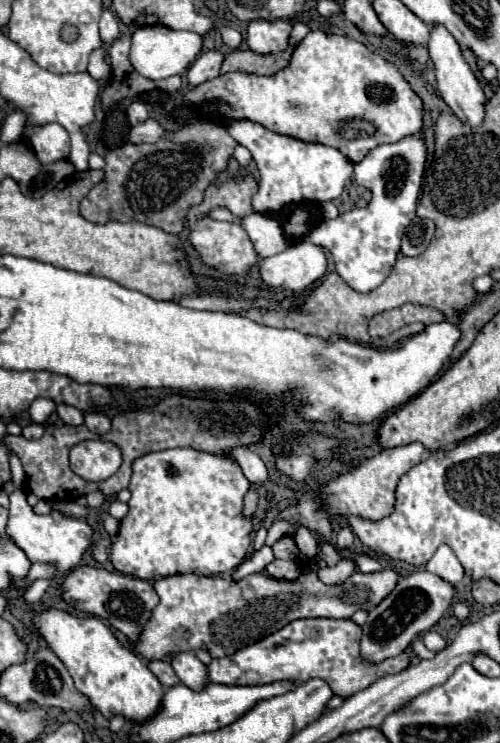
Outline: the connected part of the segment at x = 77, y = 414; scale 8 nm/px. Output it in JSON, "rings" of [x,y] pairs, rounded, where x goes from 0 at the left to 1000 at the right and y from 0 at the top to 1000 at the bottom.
{"rings":[[[120,544],[112,555],[124,563],[124,568],[136,571],[136,573],[160,573],[160,571],[168,571],[168,557],[156,549],[148,549],[148,546]]]}

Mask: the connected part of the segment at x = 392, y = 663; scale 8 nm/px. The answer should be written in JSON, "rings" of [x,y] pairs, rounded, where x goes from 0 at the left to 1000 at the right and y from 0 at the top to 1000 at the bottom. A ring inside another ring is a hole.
{"rings":[[[616,832],[588,834],[564,848],[524,859],[512,867],[472,875],[460,883],[428,886],[416,899],[416,915],[428,921],[452,923],[508,923],[508,921],[544,921],[556,915],[584,915],[592,921],[612,918],[616,913],[644,913],[660,921],[668,934],[704,937],[728,923],[740,923],[752,913],[768,907],[792,907],[814,899],[820,887],[814,880],[776,886],[764,894],[736,894],[720,886],[720,843],[704,834],[660,834],[660,832]]]}

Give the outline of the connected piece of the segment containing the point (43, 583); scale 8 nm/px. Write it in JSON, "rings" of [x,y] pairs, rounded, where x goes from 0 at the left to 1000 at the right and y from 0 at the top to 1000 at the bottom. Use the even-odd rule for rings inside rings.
{"rings":[[[80,781],[80,783],[68,783],[52,797],[48,797],[48,808],[52,808],[52,813],[76,813],[80,810],[80,805],[84,805],[84,799],[92,797],[92,791],[100,789],[100,781]]]}

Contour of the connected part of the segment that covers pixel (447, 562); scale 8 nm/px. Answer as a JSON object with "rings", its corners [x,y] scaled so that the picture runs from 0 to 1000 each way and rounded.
{"rings":[[[880,735],[872,740],[872,746],[852,759],[852,767],[896,781],[896,783],[904,783],[904,786],[916,786],[932,775],[920,754],[912,751],[912,746],[896,735]]]}

